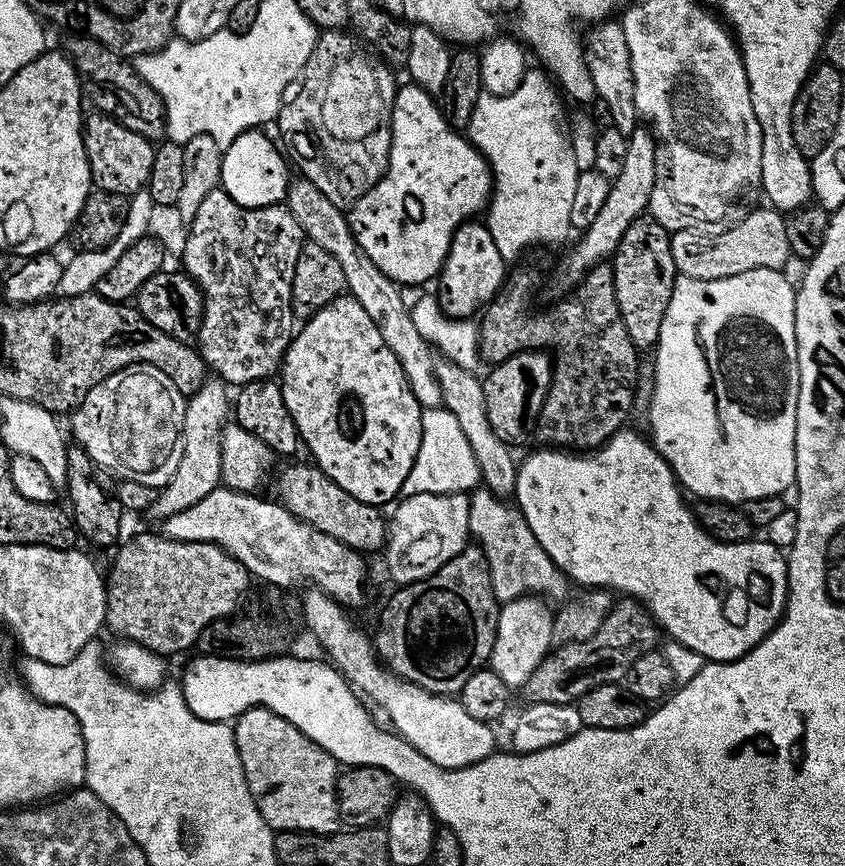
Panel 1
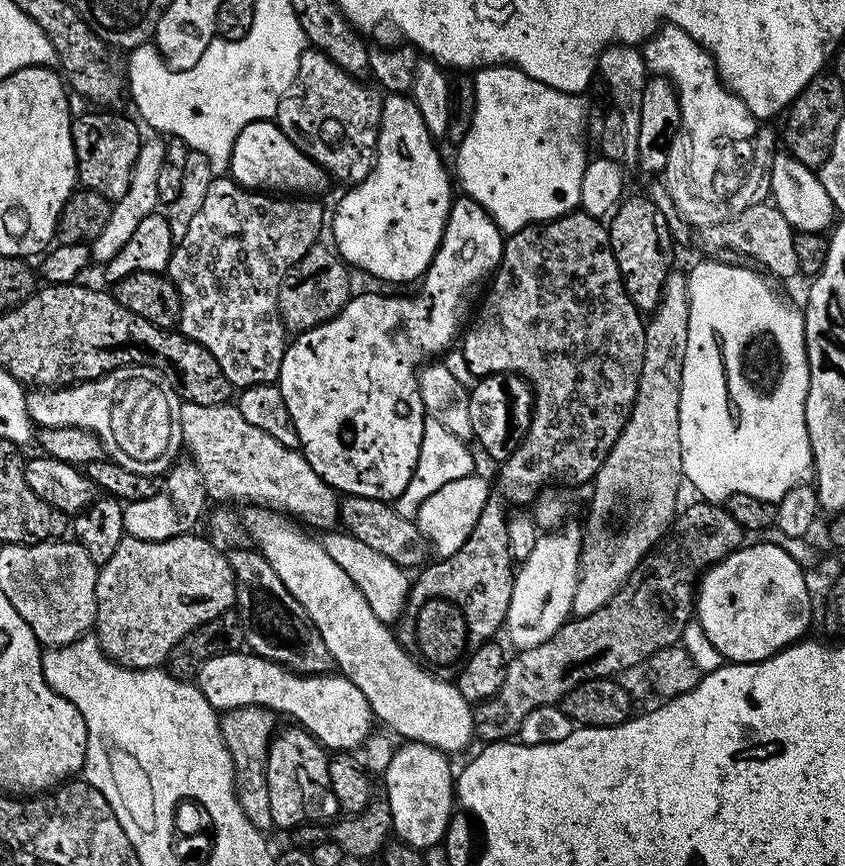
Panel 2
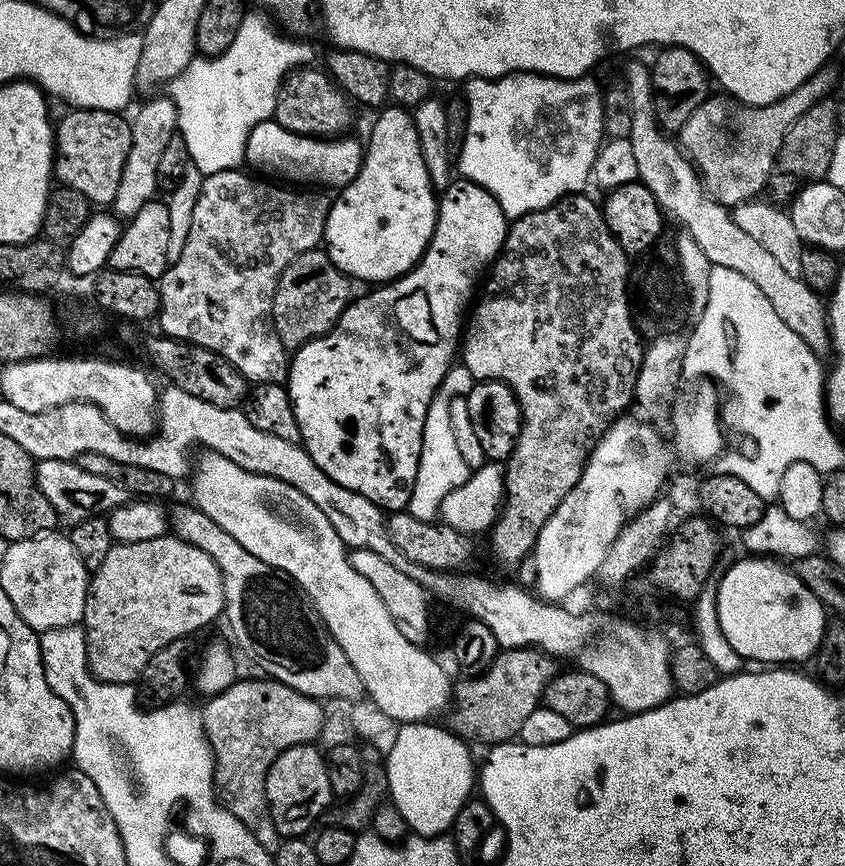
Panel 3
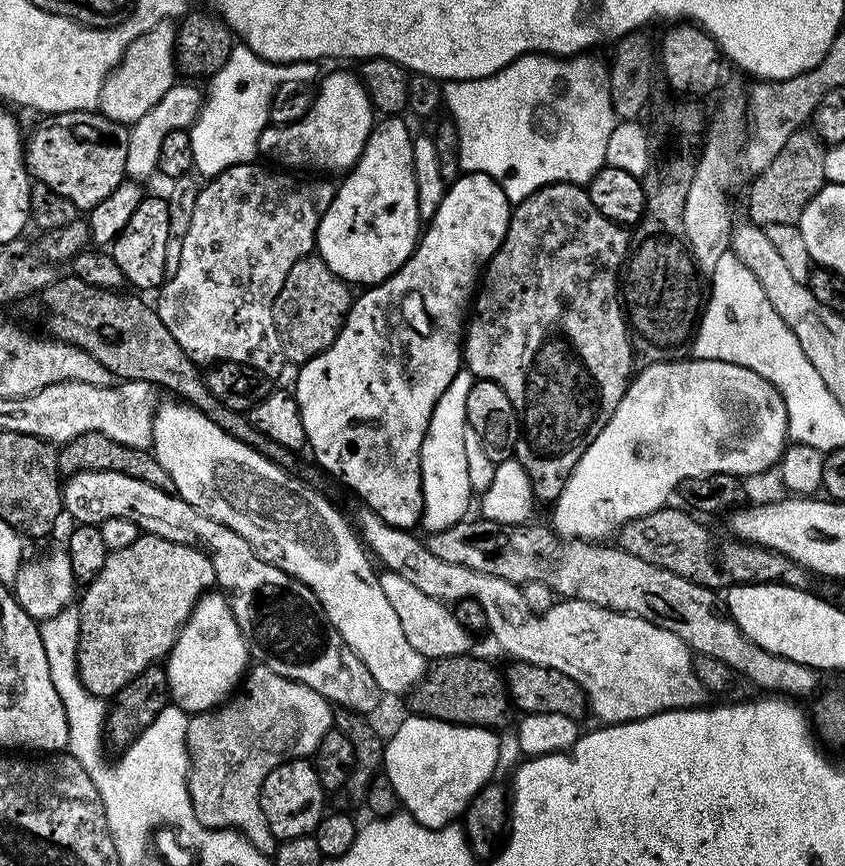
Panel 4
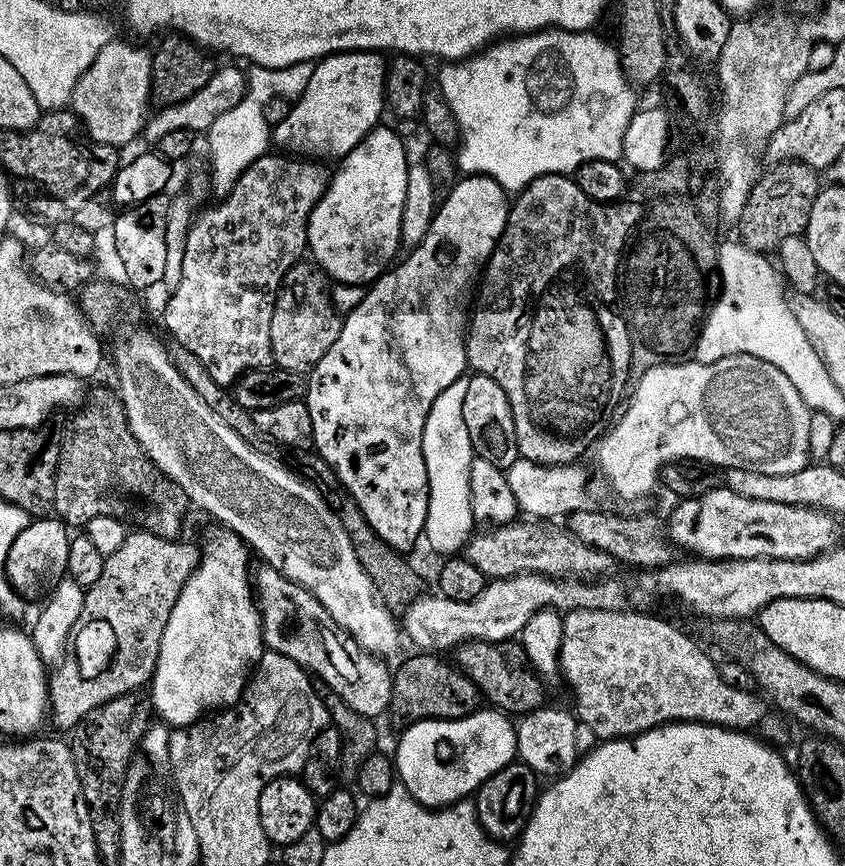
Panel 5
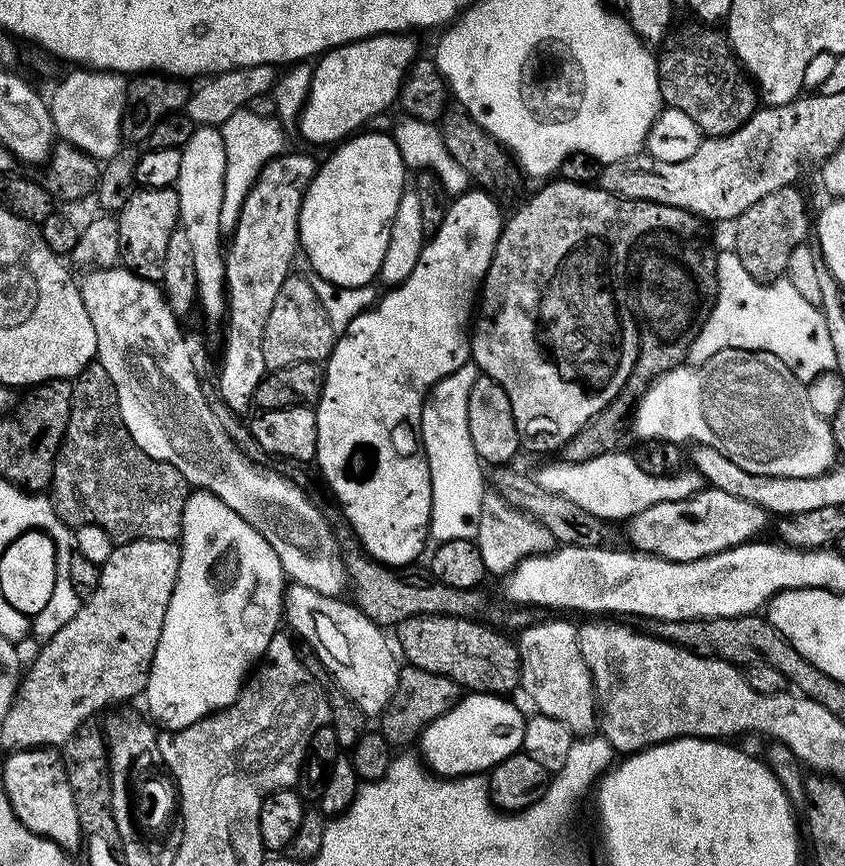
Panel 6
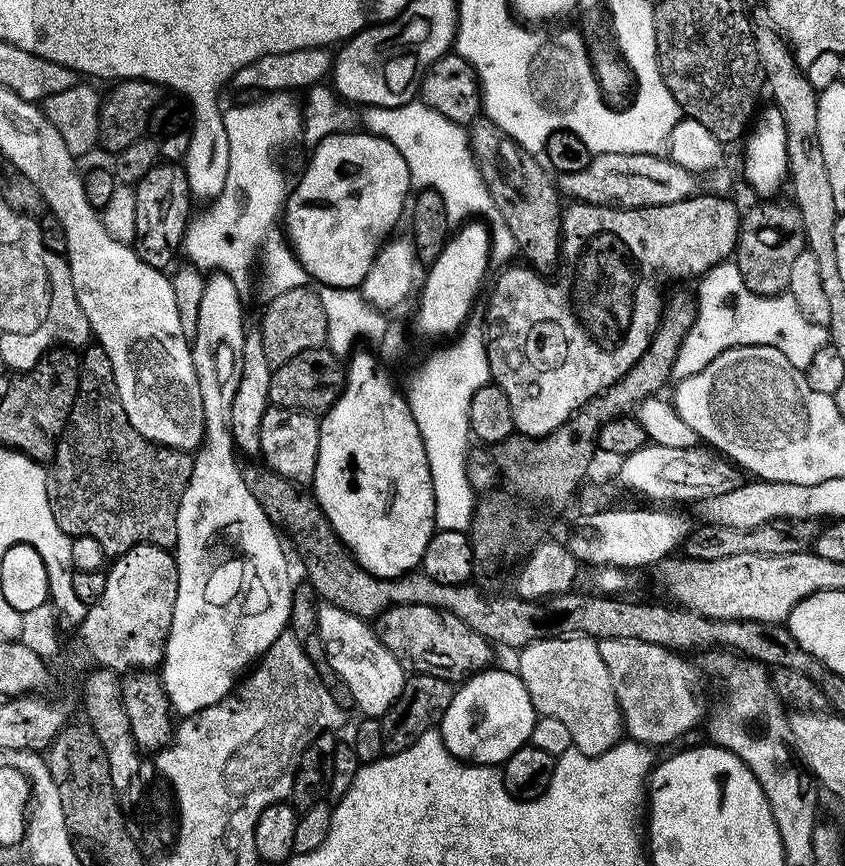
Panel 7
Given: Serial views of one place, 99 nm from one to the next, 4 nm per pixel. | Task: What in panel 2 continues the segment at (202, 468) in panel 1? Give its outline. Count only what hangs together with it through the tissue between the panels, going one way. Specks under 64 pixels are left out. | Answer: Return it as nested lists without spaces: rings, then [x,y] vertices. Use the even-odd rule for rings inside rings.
[[[191,462],[180,463],[173,463],[170,471],[163,477],[161,492],[154,494],[154,498],[130,500],[124,504],[124,530],[127,535],[142,538],[146,542],[162,542],[175,536],[187,536],[195,529],[192,527],[199,522],[204,507],[209,507],[208,491],[204,485],[202,474],[197,470],[196,465]]]

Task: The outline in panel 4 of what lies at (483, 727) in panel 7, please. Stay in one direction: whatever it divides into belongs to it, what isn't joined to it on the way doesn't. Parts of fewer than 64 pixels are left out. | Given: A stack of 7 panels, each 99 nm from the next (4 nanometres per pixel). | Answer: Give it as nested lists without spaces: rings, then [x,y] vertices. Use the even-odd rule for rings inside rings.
[[[408,714],[408,717],[393,730],[392,737],[387,737],[384,746],[384,762],[382,765],[383,775],[390,778],[390,786],[394,786],[403,811],[409,812],[418,823],[427,828],[445,828],[448,824],[459,821],[468,809],[468,803],[474,798],[474,794],[478,794],[478,790],[482,790],[484,785],[495,777],[492,775],[495,774],[496,763],[500,760],[500,740],[496,735],[497,733],[493,729],[480,728],[477,724],[451,724],[450,722],[442,722],[441,720],[431,720],[429,716]]]

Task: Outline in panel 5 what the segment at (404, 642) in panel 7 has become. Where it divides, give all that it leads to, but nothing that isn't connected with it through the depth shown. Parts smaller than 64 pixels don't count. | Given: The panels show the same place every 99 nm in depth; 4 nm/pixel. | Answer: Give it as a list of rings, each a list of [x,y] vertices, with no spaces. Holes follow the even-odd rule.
[[[468,640],[457,644],[454,649],[454,663],[461,668],[480,689],[483,699],[501,712],[523,714],[545,707],[545,681],[532,668],[520,642],[511,640]]]

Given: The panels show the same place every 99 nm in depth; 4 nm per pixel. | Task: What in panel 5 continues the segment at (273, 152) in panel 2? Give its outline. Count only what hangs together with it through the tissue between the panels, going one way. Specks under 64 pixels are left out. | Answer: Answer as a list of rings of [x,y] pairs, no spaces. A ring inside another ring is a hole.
[[[334,52],[315,61],[312,73],[304,84],[304,93],[289,107],[286,118],[271,129],[270,140],[277,149],[296,158],[311,158],[317,162],[339,162],[343,160],[362,138],[381,123],[380,115],[385,115],[384,74],[386,60],[378,52]]]

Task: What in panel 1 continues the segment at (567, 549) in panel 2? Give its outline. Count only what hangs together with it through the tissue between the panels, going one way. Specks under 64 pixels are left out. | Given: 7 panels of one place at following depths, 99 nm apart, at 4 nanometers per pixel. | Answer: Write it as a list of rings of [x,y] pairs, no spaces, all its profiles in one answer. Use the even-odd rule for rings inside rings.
[[[525,594],[519,600],[507,601],[500,609],[490,667],[496,676],[502,678],[502,682],[506,682],[513,690],[519,689],[528,681],[530,674],[534,674],[534,670],[544,661],[544,657],[553,647],[552,617],[554,612],[547,606],[549,607],[543,599],[532,594]]]

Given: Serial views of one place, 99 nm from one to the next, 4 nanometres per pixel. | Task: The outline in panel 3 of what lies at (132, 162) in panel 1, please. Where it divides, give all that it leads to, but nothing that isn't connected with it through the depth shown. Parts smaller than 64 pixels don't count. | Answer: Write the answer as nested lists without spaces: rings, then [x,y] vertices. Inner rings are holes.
[[[78,108],[54,124],[54,176],[63,187],[78,190],[94,206],[111,205],[122,182],[126,154],[130,154],[132,126],[118,112]]]

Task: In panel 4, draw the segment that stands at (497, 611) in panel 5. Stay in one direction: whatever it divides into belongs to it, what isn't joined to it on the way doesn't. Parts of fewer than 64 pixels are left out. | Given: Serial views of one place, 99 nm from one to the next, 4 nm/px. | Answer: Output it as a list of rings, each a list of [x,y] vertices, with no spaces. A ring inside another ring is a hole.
[[[387,570],[379,573],[382,594],[390,601],[394,614],[398,614],[398,622],[402,622],[402,634],[406,634],[406,642],[424,656],[425,661],[435,662],[451,656],[463,656],[469,651],[473,633],[458,622],[455,611],[445,601],[430,598],[430,594],[422,594],[411,582],[406,582],[402,574],[394,574]]]

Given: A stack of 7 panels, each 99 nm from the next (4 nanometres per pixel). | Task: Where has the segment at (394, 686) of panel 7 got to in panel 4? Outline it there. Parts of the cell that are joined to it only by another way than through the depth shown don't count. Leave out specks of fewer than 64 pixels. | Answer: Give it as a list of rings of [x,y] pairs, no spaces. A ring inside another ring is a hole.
[[[107,468],[95,470],[77,470],[67,477],[62,484],[62,508],[73,516],[76,524],[95,524],[99,526],[106,518],[126,518],[134,522],[141,533],[158,538],[166,538],[166,542],[178,542],[178,546],[190,546],[202,549],[214,566],[216,584],[219,591],[228,597],[228,605],[232,607],[234,618],[238,622],[238,630],[242,630],[244,640],[248,643],[251,659],[268,665],[274,674],[282,674],[282,678],[290,678],[310,686],[310,690],[318,690],[333,705],[351,708],[361,714],[372,714],[380,704],[382,693],[374,682],[374,674],[366,670],[362,658],[346,646],[342,634],[326,618],[318,598],[301,580],[295,580],[290,574],[278,570],[278,566],[268,564],[261,556],[256,555],[246,538],[230,526],[222,526],[222,522],[214,522],[202,510],[190,506],[175,492],[163,492],[158,486],[150,486],[150,482],[142,482],[142,478],[134,478],[125,472],[109,472]]]

